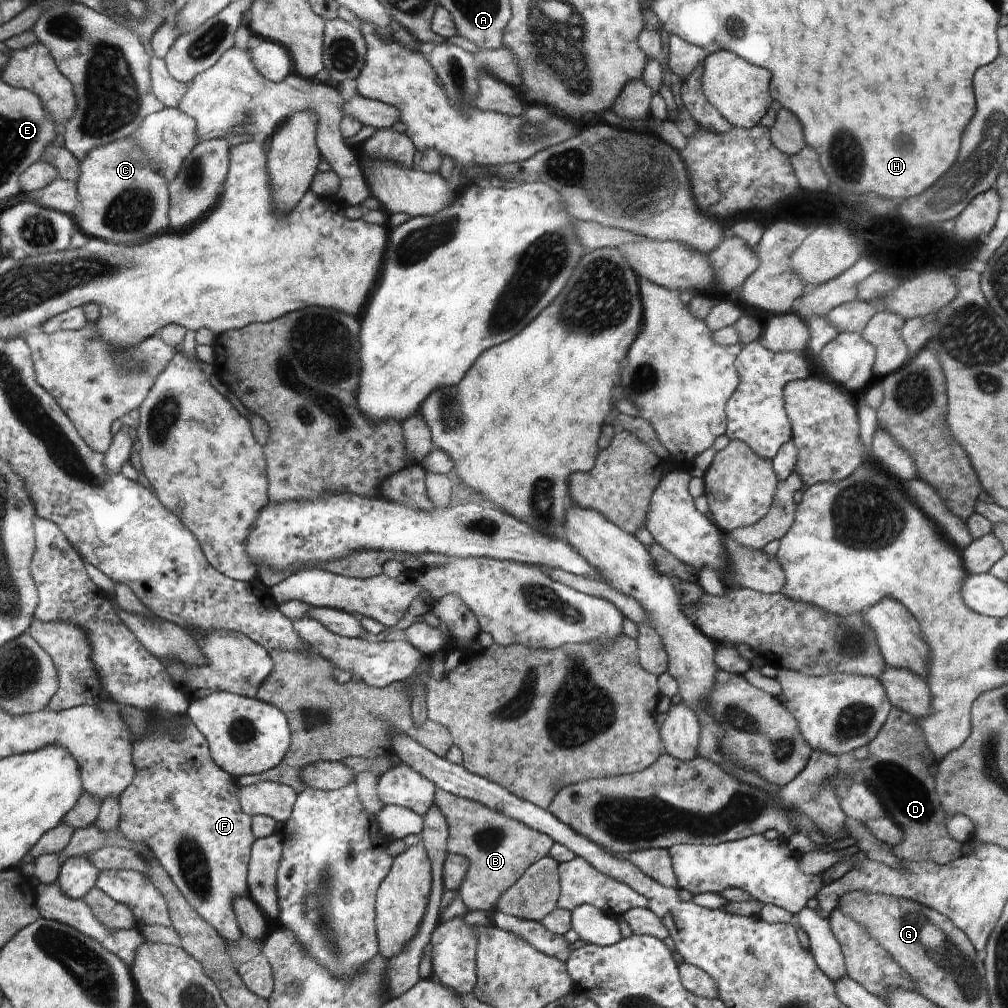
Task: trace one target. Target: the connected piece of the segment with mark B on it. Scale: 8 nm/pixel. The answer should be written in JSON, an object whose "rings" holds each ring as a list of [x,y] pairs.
{"rings":[[[436,789],[434,805],[441,809],[449,825],[447,853],[464,856],[469,863],[468,873],[458,891],[468,912],[486,911],[492,914],[498,900],[525,875],[532,862],[537,863],[546,857],[554,846],[554,840],[545,833],[488,809],[477,801]]]}

